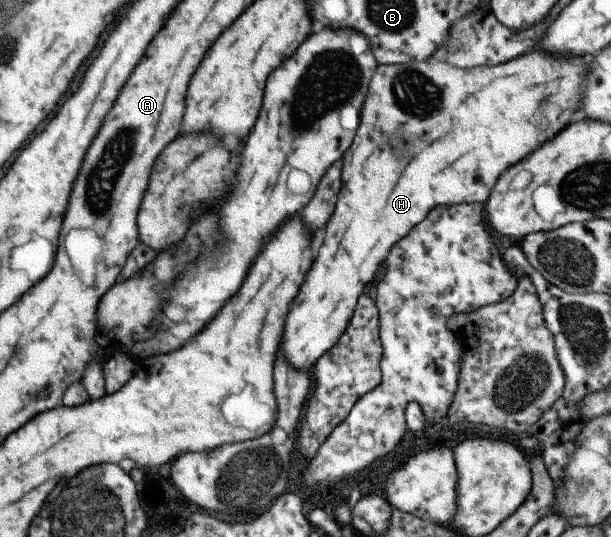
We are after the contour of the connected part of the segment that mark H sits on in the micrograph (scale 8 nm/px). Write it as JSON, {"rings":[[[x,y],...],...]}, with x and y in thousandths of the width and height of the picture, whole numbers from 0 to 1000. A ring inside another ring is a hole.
{"rings":[[[874,89],[864,95],[864,102],[851,102],[831,117],[776,128],[702,112],[617,119],[594,184],[576,266],[560,289],[560,348],[547,397],[534,415],[537,423],[527,460],[465,594],[458,650],[478,687],[507,691],[514,674],[550,639],[576,587],[586,549],[612,516],[642,453],[687,415],[697,393],[717,382],[794,378],[815,326],[861,292],[861,285],[900,263],[933,229],[933,214],[949,209],[966,106],[907,106],[887,99],[890,95]],[[884,199],[890,199],[894,210],[884,236],[877,236],[867,222]],[[664,263],[674,263],[671,277],[661,277]]]}

